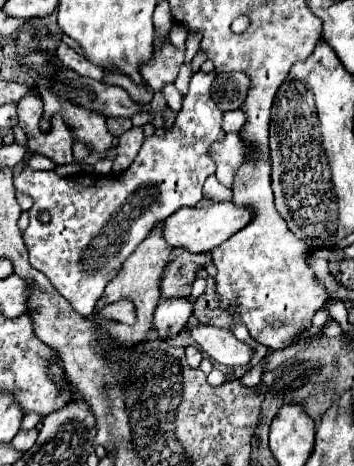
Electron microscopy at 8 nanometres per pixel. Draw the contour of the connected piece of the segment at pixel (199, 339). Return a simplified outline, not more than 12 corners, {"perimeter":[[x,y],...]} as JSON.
{"perimeter":[[231,330],[187,332],[217,364],[245,366],[253,350]]}

